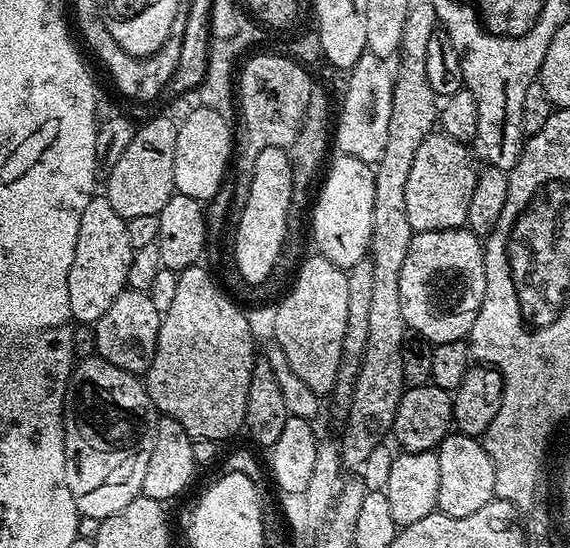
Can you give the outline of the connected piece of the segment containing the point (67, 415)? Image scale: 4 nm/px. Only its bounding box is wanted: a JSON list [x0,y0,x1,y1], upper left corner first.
[62,358,160,519]

